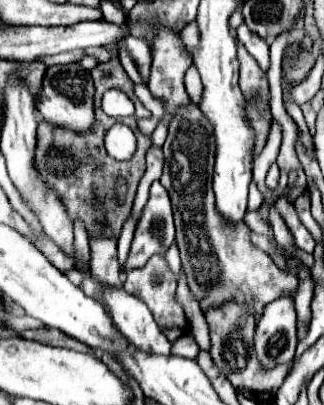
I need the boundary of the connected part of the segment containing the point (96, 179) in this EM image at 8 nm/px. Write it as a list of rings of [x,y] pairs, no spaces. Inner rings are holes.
[[[117,43],[107,45],[107,51],[113,53],[113,59],[107,61],[107,63],[99,63],[95,69],[89,71],[91,79],[95,83],[95,121],[93,121],[93,127],[87,133],[71,133],[71,129],[63,129],[59,125],[51,125],[49,121],[41,121],[39,127],[37,127],[35,169],[37,169],[39,179],[47,181],[49,187],[55,189],[61,195],[61,201],[67,207],[67,215],[71,217],[71,221],[81,219],[85,223],[89,237],[93,237],[93,231],[97,229],[95,219],[99,215],[95,211],[95,203],[97,203],[97,197],[105,197],[105,195],[101,195],[101,189],[105,189],[109,193],[109,203],[107,203],[107,211],[105,213],[107,213],[107,217],[111,221],[111,227],[107,229],[107,237],[117,239],[119,233],[121,233],[123,221],[127,219],[127,215],[131,211],[131,203],[133,203],[137,185],[139,185],[139,181],[141,181],[141,177],[145,173],[145,153],[151,147],[151,137],[141,135],[141,131],[137,127],[137,119],[151,117],[151,113],[143,107],[143,103],[133,93],[133,81],[127,77],[127,73],[123,71],[121,63],[115,57],[117,55]],[[105,73],[109,73],[109,77],[105,77]],[[111,87],[121,87],[121,91],[125,91],[135,105],[135,115],[129,117],[129,127],[131,127],[131,131],[137,137],[137,151],[135,151],[135,155],[129,161],[115,161],[115,159],[111,159],[107,155],[105,147],[103,147],[103,135],[115,123],[113,117],[107,117],[101,111],[101,97]],[[115,177],[127,177],[127,187],[129,187],[127,189],[127,201],[121,207],[115,207],[115,203],[113,203]]]

